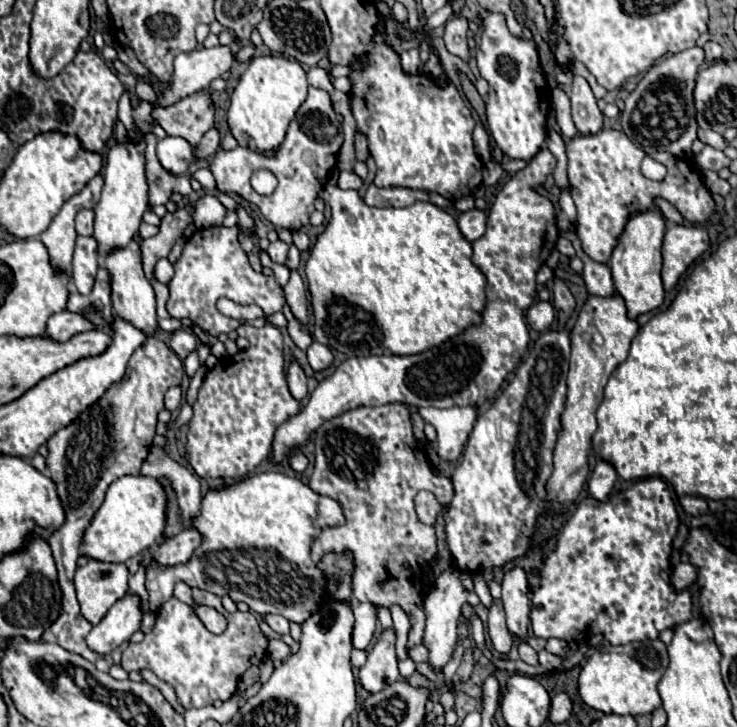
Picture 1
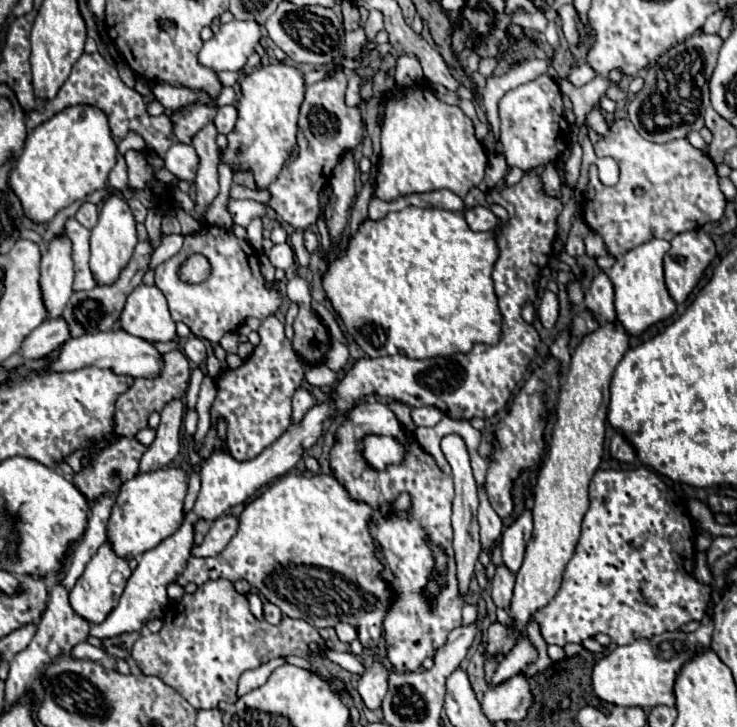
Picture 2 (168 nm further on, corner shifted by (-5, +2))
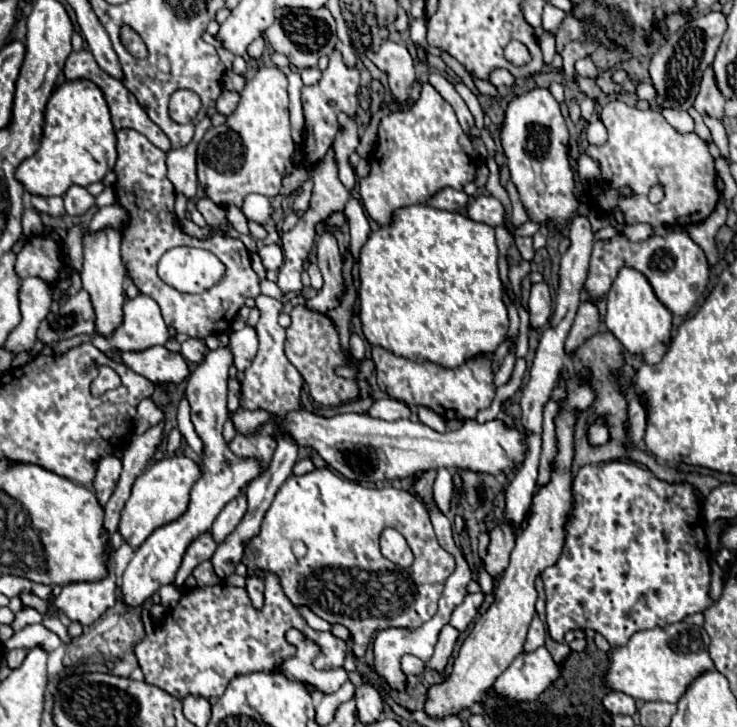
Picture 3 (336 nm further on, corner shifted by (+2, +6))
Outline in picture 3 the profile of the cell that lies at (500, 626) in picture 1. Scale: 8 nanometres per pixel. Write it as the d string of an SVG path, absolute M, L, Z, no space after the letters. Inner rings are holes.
M499 520L499 524L489 532L491 542L487 548L487 556L483 558L487 572L497 578L505 572L509 564L509 554L515 546L515 530L507 520Z

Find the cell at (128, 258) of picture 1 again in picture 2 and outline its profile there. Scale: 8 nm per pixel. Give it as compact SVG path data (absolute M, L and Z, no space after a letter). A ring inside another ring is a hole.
M136 286L126 298L120 324L128 334L134 334L148 342L170 342L176 338L176 324L158 286Z

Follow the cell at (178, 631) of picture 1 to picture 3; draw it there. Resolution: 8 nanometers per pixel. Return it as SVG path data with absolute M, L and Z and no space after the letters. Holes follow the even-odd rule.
M265 574L263 594L265 604L261 610L255 610L245 588L215 584L185 592L179 604L165 618L165 622L135 646L145 682L165 690L179 700L187 694L219 698L225 692L227 684L239 674L279 672L281 662L295 656L295 646L285 642L285 632L289 628L305 632L321 646L323 654L313 660L313 666L317 670L343 666L347 654L345 642L331 632L313 630L295 610L295 606L287 602L287 596L283 594L279 578L275 578L275 574Z

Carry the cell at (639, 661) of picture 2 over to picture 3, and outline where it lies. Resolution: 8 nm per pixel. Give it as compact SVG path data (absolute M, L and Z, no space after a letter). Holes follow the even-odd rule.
M675 622L663 628L635 632L629 644L615 648L611 668L605 676L605 686L625 692L635 700L661 700L675 704L697 676L713 668L715 664L709 658L709 636L705 630L695 624Z

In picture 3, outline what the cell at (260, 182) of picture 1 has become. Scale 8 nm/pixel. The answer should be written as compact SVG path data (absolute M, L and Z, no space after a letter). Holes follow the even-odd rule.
M259 68L255 78L251 78L243 92L237 110L227 118L225 126L215 128L215 136L203 136L197 144L197 176L201 178L201 188L217 206L243 206L243 198L251 192L263 196L277 196L281 190L281 180L285 164L295 152L295 142L291 138L289 126L289 94L287 78L279 68Z

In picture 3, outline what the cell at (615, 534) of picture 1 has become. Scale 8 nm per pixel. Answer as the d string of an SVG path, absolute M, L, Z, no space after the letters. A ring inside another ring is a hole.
M611 460L603 464L589 464L583 466L575 480L573 480L573 498L571 498L571 512L569 520L565 524L565 544L561 550L559 560L545 568L541 572L543 584L545 584L545 594L547 594L547 630L553 640L563 642L565 632L569 630L595 630L607 638L607 642L617 648L629 642L629 638L637 630L647 630L655 626L667 626L673 622L681 622L683 618L703 612L707 606L713 604L709 598L709 580L711 580L711 568L709 568L709 548L707 548L707 536L705 536L705 518L703 518L703 500L697 496L695 488L691 484L669 484L665 480L659 480L649 468L643 468L635 462L623 462L623 460Z

